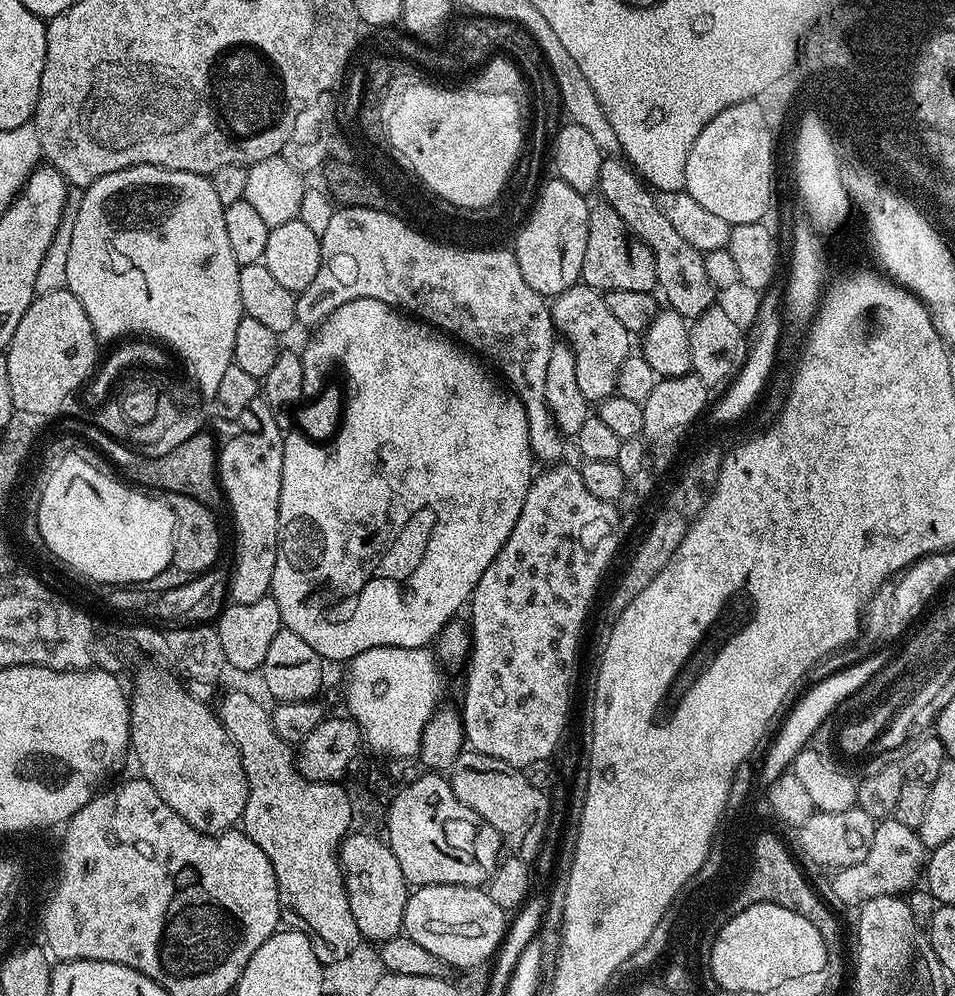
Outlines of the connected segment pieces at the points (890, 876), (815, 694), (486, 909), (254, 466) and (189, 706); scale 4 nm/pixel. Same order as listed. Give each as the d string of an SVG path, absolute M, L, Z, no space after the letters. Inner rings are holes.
M891 816L877 823L873 845L870 846L870 851L866 854L863 862L841 868L831 877L830 894L831 897L834 896L840 903L846 906L853 906L853 908L859 908L870 898L900 896L911 891L917 885L915 882L919 876L921 879L925 864L926 849L921 842L919 833L915 829L903 825L902 822L898 822L894 816Z
M876 652L873 656L868 656L865 660L860 660L857 664L852 664L849 668L844 668L841 672L836 672L833 676L828 676L825 680L820 680L796 705L792 708L792 713L784 720L784 725L780 729L775 729L774 735L771 737L768 745L768 751L764 755L764 759L758 768L759 779L765 785L770 785L778 779L781 774L791 769L794 758L803 748L809 747L809 740L814 734L814 730L821 726L822 722L829 719L833 715L832 711L839 709L840 697L848 695L857 684L865 684L870 682L872 678L884 666L888 664L890 659L889 653Z
M422 884L409 895L403 935L430 950L441 965L476 968L495 957L506 931L505 909L494 906L483 887L470 884Z
M263 402L250 409L256 423L253 432L240 432L223 441L218 452L218 475L223 495L232 507L236 523L236 565L230 568L228 595L231 603L258 602L272 591L278 546L278 498L282 490L282 450L285 433Z
M144 668L136 676L136 689L130 692L130 707L132 710L132 738L130 741L131 751L136 752L136 760L140 763L139 775L146 782L150 782L150 786L154 786L154 790L158 790L158 798L162 798L162 802L166 802L166 806L170 806L170 810L174 810L174 814L178 814L190 826L194 826L194 830L205 832L207 836L219 836L221 832L227 832L235 829L241 823L244 811L246 810L246 798L248 797L248 776L244 772L242 766L242 758L236 749L236 743L230 738L230 734L222 726L219 715L215 711L211 712L208 704L198 702L198 698L194 698L188 693L187 687L182 683L179 684L170 673L164 668Z

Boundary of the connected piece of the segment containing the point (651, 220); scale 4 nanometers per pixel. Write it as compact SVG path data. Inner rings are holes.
M605 157L597 187L602 194L601 199L617 211L629 233L637 235L638 240L651 250L655 258L657 285L663 290L669 309L687 320L693 320L710 308L715 303L716 289L706 276L703 253L690 246L675 231L661 209L657 195L641 180L635 169L619 157Z

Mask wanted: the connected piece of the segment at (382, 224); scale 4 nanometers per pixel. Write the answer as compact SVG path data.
M341 207L334 212L326 232L319 238L322 262L318 266L318 274L314 274L314 282L310 282L310 286L306 286L306 290L298 293L296 298L296 322L301 329L315 329L330 314L334 314L338 306L346 306L346 302L354 302L358 298L374 298L392 308L399 308L455 338L473 353L481 357L489 356L500 367L499 375L506 381L507 387L516 393L526 410L533 457L539 463L541 460L544 466L565 459L566 437L546 406L546 365L550 362L550 350L554 343L552 309L543 296L514 298L514 266L472 266L476 252L452 252L452 248L436 248L436 244L420 240L416 232L408 232L404 224L396 224L396 216L369 208Z

